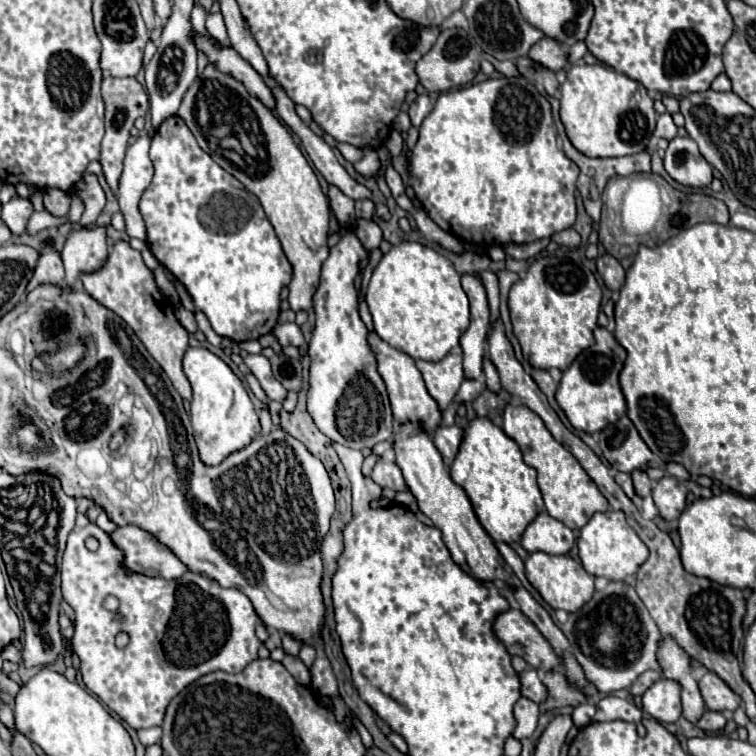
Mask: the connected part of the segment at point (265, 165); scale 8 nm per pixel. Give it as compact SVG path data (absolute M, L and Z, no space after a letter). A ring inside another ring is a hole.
M211 63L199 75L199 81L187 89L179 107L179 117L195 135L199 147L259 199L293 265L289 305L293 311L311 309L311 299L319 285L321 263L329 255L329 203L315 171L293 141L293 135L273 111L249 95L243 83L231 79L231 75L223 75L223 71L215 71Z

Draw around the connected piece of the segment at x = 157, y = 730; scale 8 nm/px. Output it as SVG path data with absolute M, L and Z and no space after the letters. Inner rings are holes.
M161 727L139 729L137 735L139 735L139 741L141 741L145 747L149 747L149 745L153 745L153 743L157 743L157 741L161 739Z

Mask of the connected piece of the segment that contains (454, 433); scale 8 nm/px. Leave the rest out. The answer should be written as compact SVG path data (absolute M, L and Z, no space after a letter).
M451 425L451 427L439 427L435 431L435 447L439 449L439 453L443 455L443 461L445 465L449 467L455 459L455 455L459 453L459 443L463 441L463 429L457 427L457 425Z

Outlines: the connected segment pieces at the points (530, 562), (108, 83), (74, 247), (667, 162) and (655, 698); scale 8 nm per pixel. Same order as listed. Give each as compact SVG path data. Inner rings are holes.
M531 553L525 561L525 573L529 583L539 591L547 605L553 609L563 609L567 613L579 611L587 599L593 595L593 577L583 569L581 563L573 561L569 555L547 555L547 553Z
M107 75L103 79L103 101L105 101L105 137L101 143L101 165L103 165L103 175L111 187L113 193L119 191L119 175L123 171L123 155L127 149L127 139L129 139L129 131L135 123L137 117L143 117L149 109L149 99L147 93L143 91L143 87L131 79L117 79Z
M79 223L69 231L63 245L65 285L71 287L83 271L99 269L107 259L107 229L103 225L83 227Z
M675 137L663 157L665 171L685 187L709 187L713 181L713 169L703 159L697 143L691 137Z
M659 679L643 695L643 711L663 723L681 717L681 687L673 679Z

